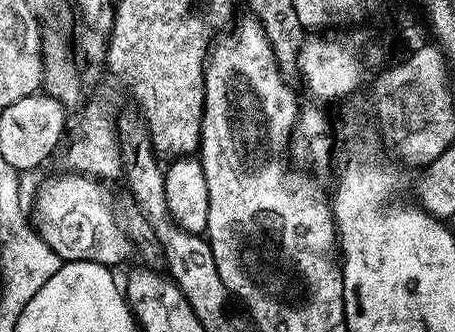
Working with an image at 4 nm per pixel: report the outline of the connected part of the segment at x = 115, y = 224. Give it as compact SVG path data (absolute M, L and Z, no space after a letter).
M75 173L63 175L48 179L34 198L32 222L38 235L63 262L95 262L118 268L132 251L132 243L120 218L114 215L109 198L97 181Z

